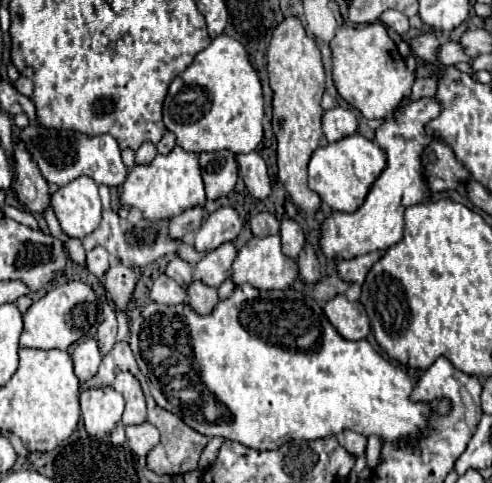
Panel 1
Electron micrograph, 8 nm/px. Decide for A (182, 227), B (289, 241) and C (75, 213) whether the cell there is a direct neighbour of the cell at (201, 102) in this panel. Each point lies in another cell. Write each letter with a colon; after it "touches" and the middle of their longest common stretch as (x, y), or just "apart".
A: apart
B: apart
C: apart

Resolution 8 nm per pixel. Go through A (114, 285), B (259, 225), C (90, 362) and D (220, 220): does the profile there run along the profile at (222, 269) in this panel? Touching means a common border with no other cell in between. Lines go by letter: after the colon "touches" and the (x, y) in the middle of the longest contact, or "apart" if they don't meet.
A: apart
B: apart
C: apart
D: touches (219, 245)

